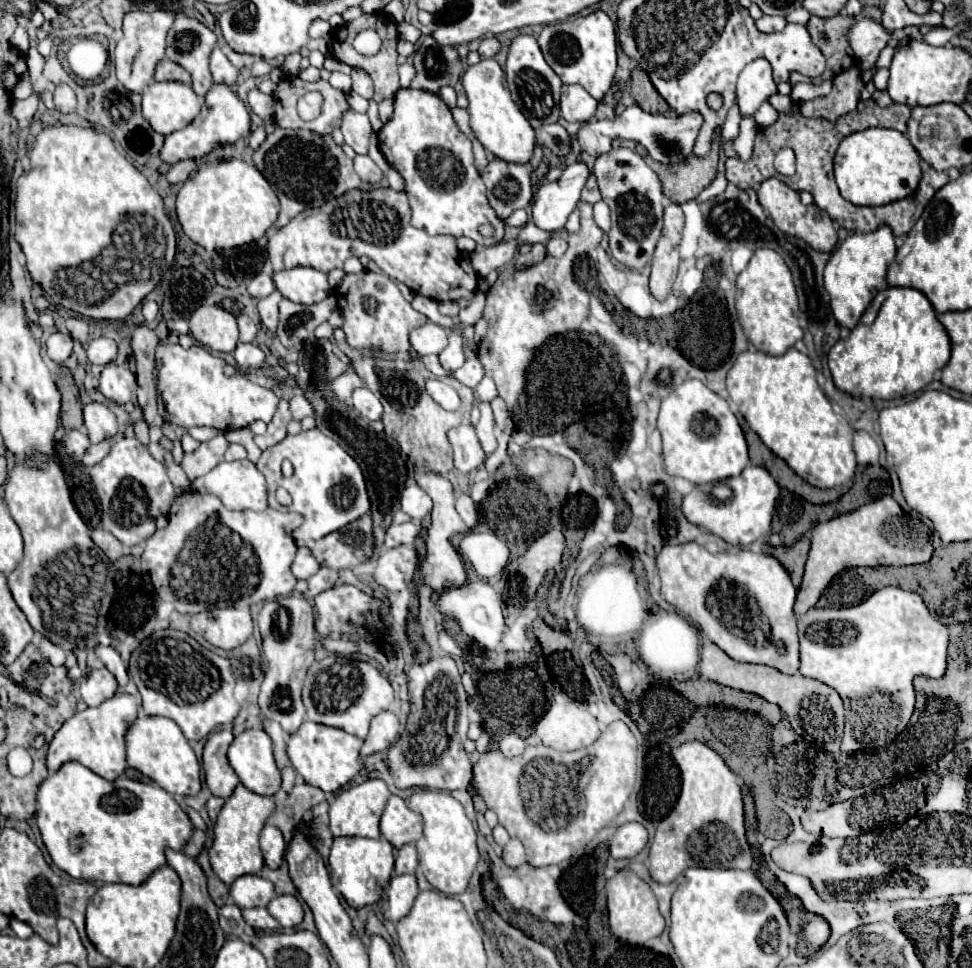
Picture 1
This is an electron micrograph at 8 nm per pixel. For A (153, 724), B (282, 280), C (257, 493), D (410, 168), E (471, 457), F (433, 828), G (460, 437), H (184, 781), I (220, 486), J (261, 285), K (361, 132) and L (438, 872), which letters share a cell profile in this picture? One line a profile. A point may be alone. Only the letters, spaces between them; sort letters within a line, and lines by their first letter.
A H
B
C I
D
E G
F L
J
K

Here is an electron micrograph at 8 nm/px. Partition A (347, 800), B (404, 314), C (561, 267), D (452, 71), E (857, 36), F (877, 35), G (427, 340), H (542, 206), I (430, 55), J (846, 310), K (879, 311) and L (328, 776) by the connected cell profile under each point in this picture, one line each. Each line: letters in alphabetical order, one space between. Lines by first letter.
A
B
C
D I
E F
G
H
J
K
L

